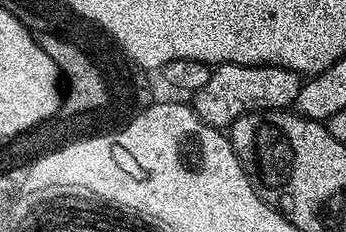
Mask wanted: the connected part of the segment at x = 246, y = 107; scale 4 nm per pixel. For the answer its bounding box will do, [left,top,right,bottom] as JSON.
[191,65,302,130]

